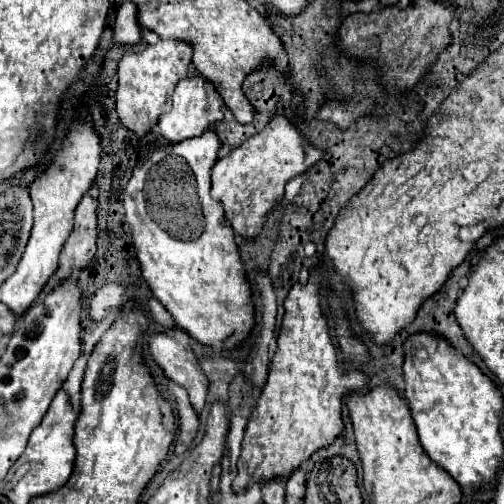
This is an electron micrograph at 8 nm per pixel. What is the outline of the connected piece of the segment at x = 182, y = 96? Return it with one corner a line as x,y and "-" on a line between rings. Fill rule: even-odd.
188,76
188,78
182,78
176,88
178,90
174,90
174,94
172,94
172,110
168,114
162,114
158,120
160,134
166,140
182,142
186,138
200,136
210,124
222,120
222,110
220,110
222,98
216,92
216,88
210,86
208,80
204,80
202,76

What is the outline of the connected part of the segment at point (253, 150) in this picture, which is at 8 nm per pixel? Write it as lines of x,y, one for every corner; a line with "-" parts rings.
278,104
278,112
258,134
250,136
214,164
212,196
222,202
224,214
234,232
252,238
260,232
268,210
284,198
286,182
314,166
320,158
322,150
318,150
308,138
302,136
300,128
288,116
284,116
284,106

